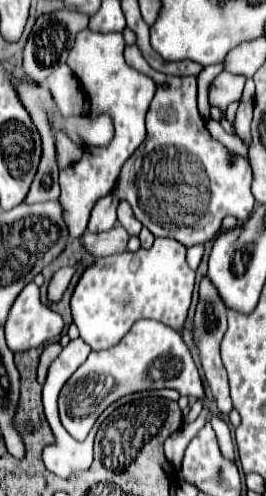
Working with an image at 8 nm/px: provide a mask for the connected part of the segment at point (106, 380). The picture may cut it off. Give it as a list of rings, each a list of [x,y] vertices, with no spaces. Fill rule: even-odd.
[[[140,319],[132,325],[132,329],[124,335],[124,339],[106,349],[92,351],[82,367],[78,367],[76,375],[72,375],[62,387],[58,405],[60,419],[66,431],[82,441],[92,429],[98,415],[122,395],[144,391],[144,389],[176,389],[180,395],[196,395],[204,397],[204,387],[200,381],[200,373],[196,363],[192,361],[192,353],[184,343],[182,335],[172,327],[158,323],[154,319]]]

